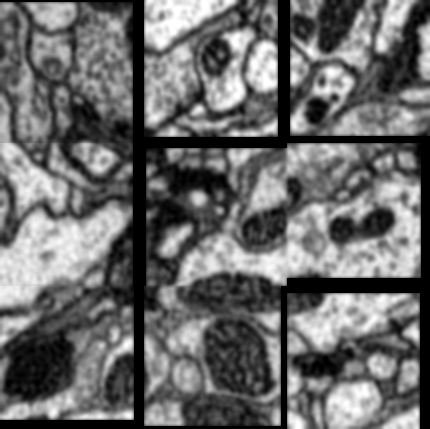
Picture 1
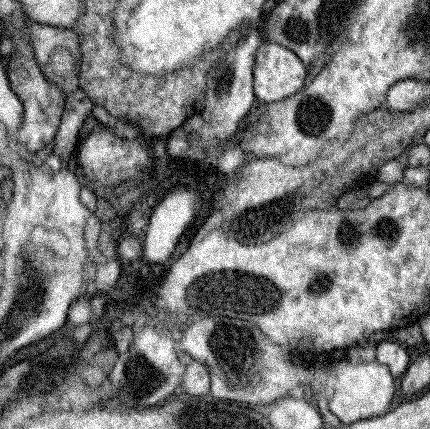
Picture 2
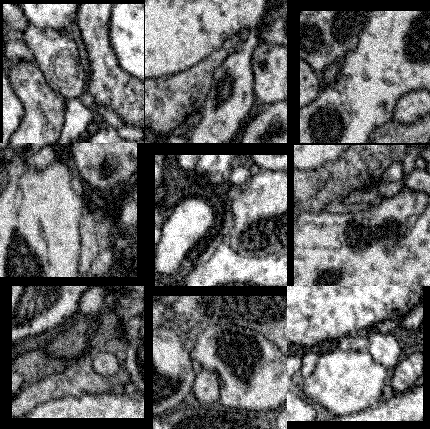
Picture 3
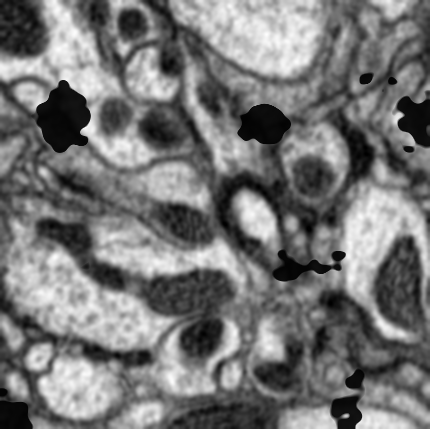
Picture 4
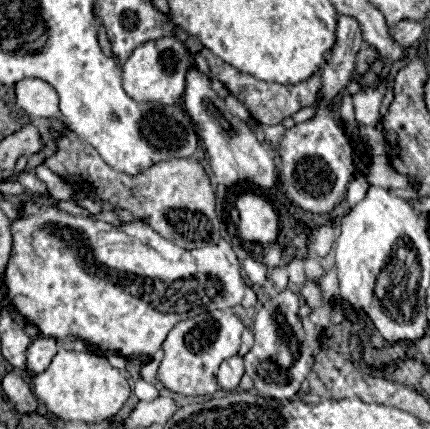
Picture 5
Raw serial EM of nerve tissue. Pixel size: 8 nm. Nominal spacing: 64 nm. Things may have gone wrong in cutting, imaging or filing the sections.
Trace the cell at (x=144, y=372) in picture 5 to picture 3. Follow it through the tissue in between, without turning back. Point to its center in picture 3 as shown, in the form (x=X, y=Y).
(x=291, y=364)

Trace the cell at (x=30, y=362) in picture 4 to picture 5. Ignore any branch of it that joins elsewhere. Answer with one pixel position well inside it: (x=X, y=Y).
(x=39, y=355)

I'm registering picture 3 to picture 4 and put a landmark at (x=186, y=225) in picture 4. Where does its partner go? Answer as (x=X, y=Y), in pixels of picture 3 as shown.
(x=255, y=237)

